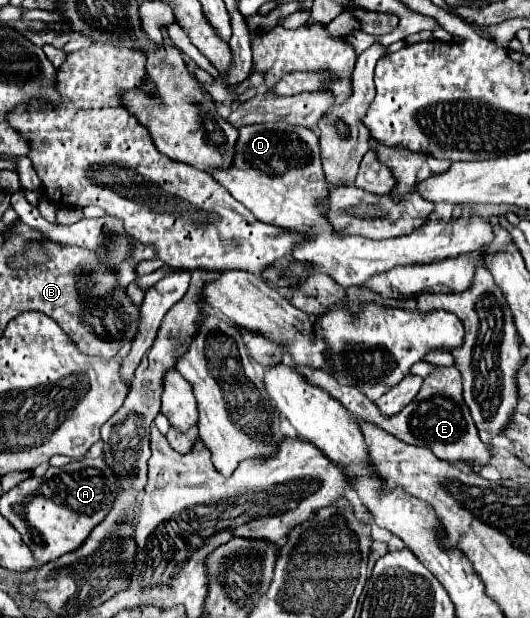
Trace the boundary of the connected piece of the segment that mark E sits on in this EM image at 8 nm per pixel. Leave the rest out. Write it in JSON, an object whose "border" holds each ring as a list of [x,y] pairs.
{"border":[[[295,367],[307,383],[321,387],[323,391],[327,391],[331,397],[335,397],[337,401],[341,401],[341,405],[357,419],[363,419],[371,425],[377,425],[379,429],[391,433],[393,437],[397,437],[403,443],[409,445],[419,445],[419,447],[427,447],[431,449],[439,459],[449,461],[449,463],[479,463],[485,465],[489,463],[489,451],[483,445],[483,441],[479,439],[477,427],[471,419],[469,409],[465,407],[465,401],[461,399],[461,373],[455,367],[437,367],[433,369],[425,379],[423,385],[419,389],[419,393],[415,395],[415,399],[401,411],[401,415],[395,415],[395,419],[385,419],[383,415],[377,415],[375,403],[369,401],[365,395],[361,395],[355,387],[347,387],[335,381],[333,375],[325,373],[325,371],[313,371],[311,367]]]}

